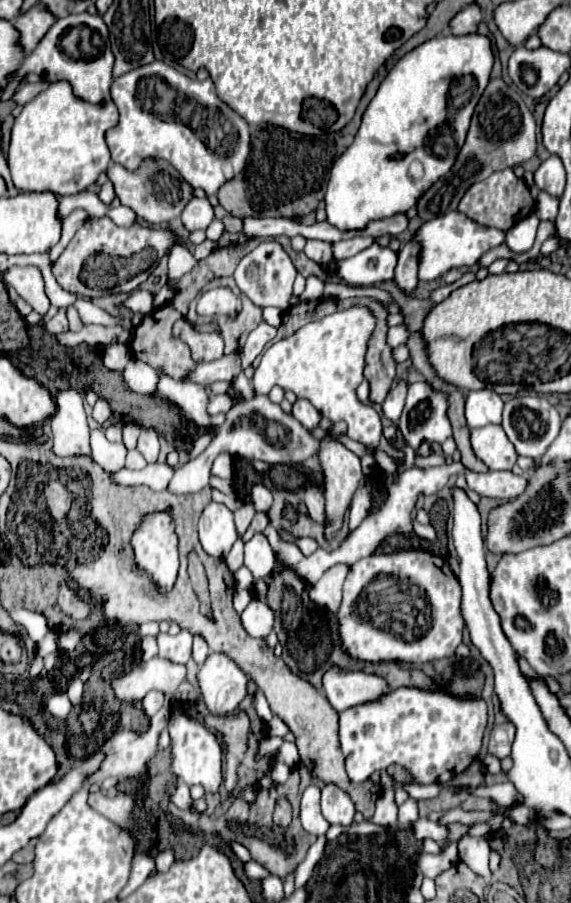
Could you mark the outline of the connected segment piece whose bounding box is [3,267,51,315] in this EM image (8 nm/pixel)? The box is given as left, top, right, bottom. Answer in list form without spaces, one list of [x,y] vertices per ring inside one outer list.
[[[11,267],[3,273],[3,277],[19,293],[19,297],[23,297],[33,307],[33,311],[39,315],[49,311],[51,301],[45,293],[43,275],[37,267]]]

